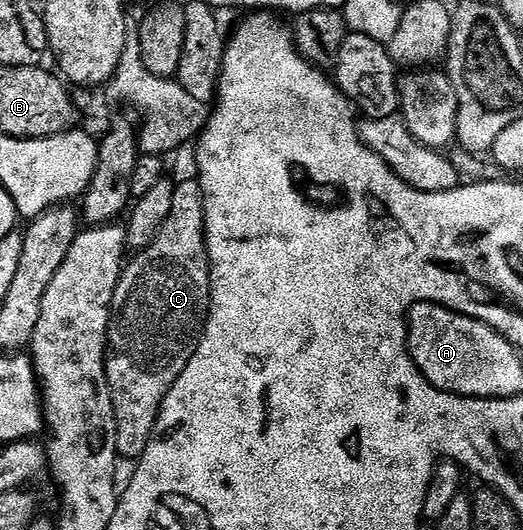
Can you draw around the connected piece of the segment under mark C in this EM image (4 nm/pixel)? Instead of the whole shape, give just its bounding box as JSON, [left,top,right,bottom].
[104,181,212,460]

